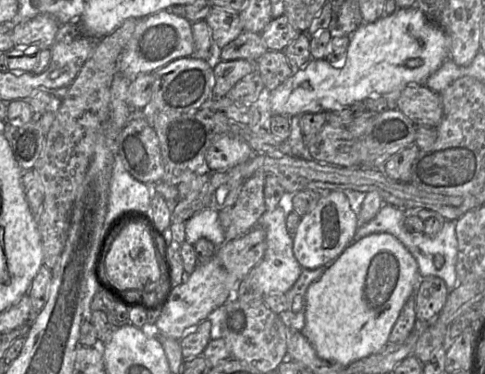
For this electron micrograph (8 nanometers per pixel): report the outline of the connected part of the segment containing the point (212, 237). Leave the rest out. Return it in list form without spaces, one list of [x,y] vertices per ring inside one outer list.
[[[202,210],[185,222],[185,241],[194,246],[201,238],[210,240],[216,247],[227,240],[219,220],[219,211]]]

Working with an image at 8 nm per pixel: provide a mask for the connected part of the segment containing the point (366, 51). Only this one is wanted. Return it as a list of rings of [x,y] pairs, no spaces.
[[[416,6],[399,8],[389,16],[382,16],[372,23],[363,23],[350,36],[350,43],[343,61],[330,63],[325,59],[310,59],[302,68],[295,70],[283,84],[270,92],[272,115],[300,116],[305,113],[330,112],[364,102],[369,96],[385,96],[402,91],[408,85],[425,85],[427,79],[449,57],[445,32]]]

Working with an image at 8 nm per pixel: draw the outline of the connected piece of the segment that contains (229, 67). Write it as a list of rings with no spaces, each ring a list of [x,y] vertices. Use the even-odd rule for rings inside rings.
[[[246,59],[221,60],[213,67],[215,85],[214,98],[225,96],[243,77],[256,71],[256,62]]]

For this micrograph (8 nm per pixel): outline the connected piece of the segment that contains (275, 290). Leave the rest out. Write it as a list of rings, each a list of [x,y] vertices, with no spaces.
[[[289,199],[274,210],[266,211],[260,218],[258,226],[266,232],[266,250],[256,268],[256,281],[264,296],[270,294],[286,294],[302,273],[293,252],[293,237],[287,230],[286,217],[292,209],[289,208]]]

